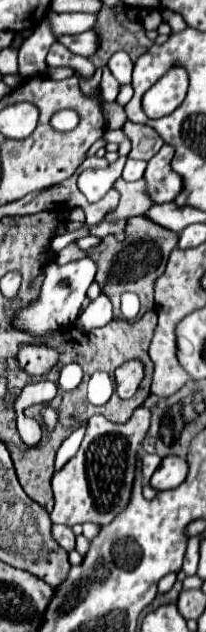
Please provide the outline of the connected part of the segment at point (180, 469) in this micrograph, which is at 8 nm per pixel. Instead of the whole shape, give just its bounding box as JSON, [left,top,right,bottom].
[150,456,188,490]

